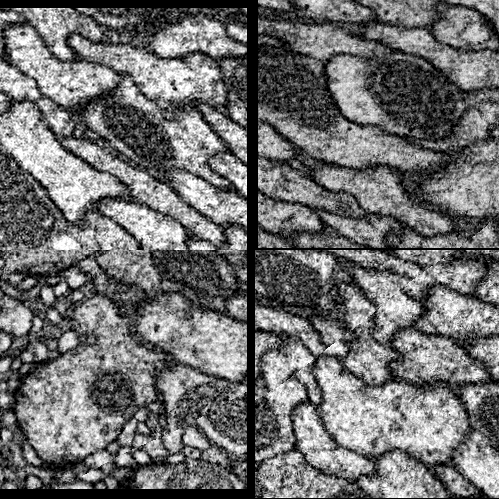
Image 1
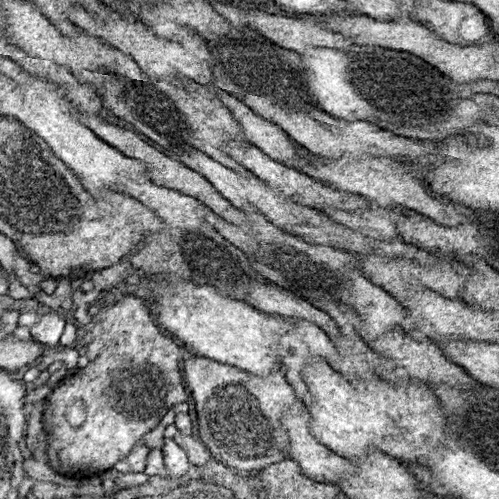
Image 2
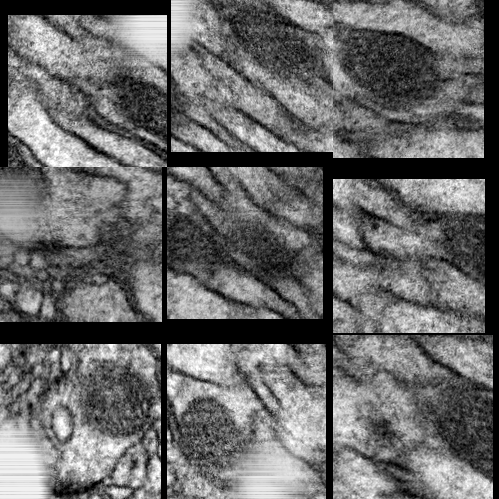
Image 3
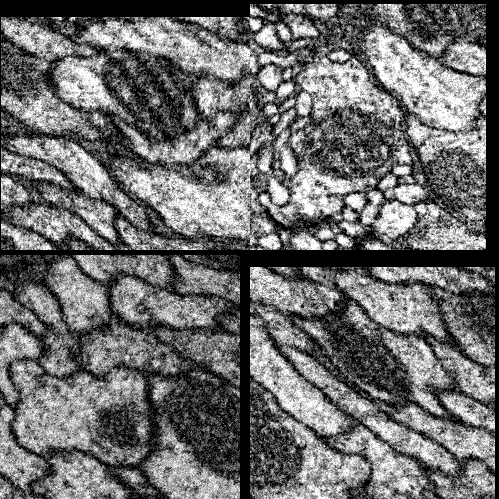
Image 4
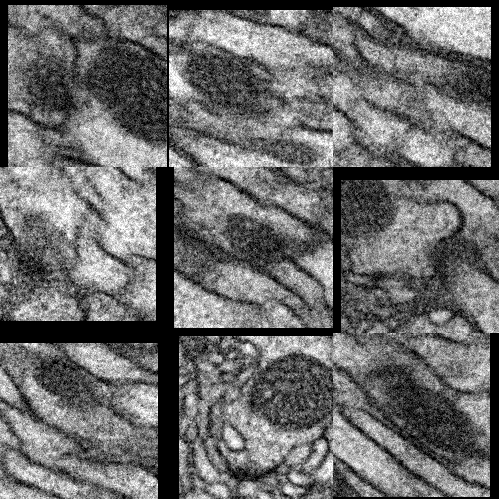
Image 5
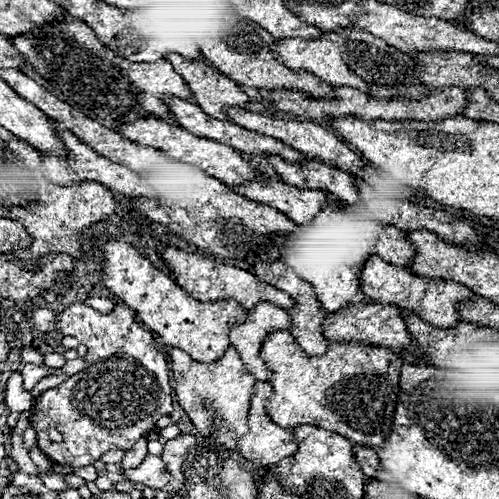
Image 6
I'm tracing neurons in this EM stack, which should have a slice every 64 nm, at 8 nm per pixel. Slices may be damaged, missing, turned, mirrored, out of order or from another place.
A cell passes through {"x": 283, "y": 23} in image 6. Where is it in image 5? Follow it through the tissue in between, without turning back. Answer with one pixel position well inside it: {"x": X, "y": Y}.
{"x": 95, "y": 357}

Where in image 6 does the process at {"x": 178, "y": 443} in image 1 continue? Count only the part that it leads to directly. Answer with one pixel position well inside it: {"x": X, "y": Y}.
{"x": 154, "y": 473}

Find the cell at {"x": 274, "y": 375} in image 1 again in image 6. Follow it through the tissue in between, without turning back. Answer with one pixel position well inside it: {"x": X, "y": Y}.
{"x": 266, "y": 319}

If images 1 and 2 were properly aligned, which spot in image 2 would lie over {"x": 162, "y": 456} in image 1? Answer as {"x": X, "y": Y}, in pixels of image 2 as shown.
{"x": 165, "y": 476}

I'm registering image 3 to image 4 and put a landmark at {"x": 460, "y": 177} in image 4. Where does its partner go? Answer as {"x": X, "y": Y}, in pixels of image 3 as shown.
{"x": 211, "y": 430}

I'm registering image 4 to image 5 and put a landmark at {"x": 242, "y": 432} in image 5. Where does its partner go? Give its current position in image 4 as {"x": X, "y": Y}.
{"x": 288, "y": 187}

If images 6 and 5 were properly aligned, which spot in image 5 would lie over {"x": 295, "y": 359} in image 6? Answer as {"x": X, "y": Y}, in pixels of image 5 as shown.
{"x": 115, "y": 181}

